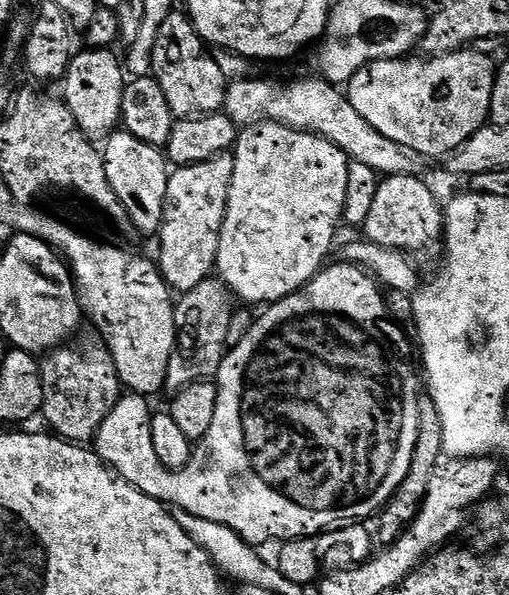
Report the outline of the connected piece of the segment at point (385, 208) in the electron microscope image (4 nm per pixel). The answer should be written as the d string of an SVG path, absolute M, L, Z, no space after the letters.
M393 174L381 181L374 196L374 208L366 216L362 227L363 237L380 246L389 246L392 250L424 250L441 241L444 232L444 212L442 202L432 195L425 179L410 174Z

